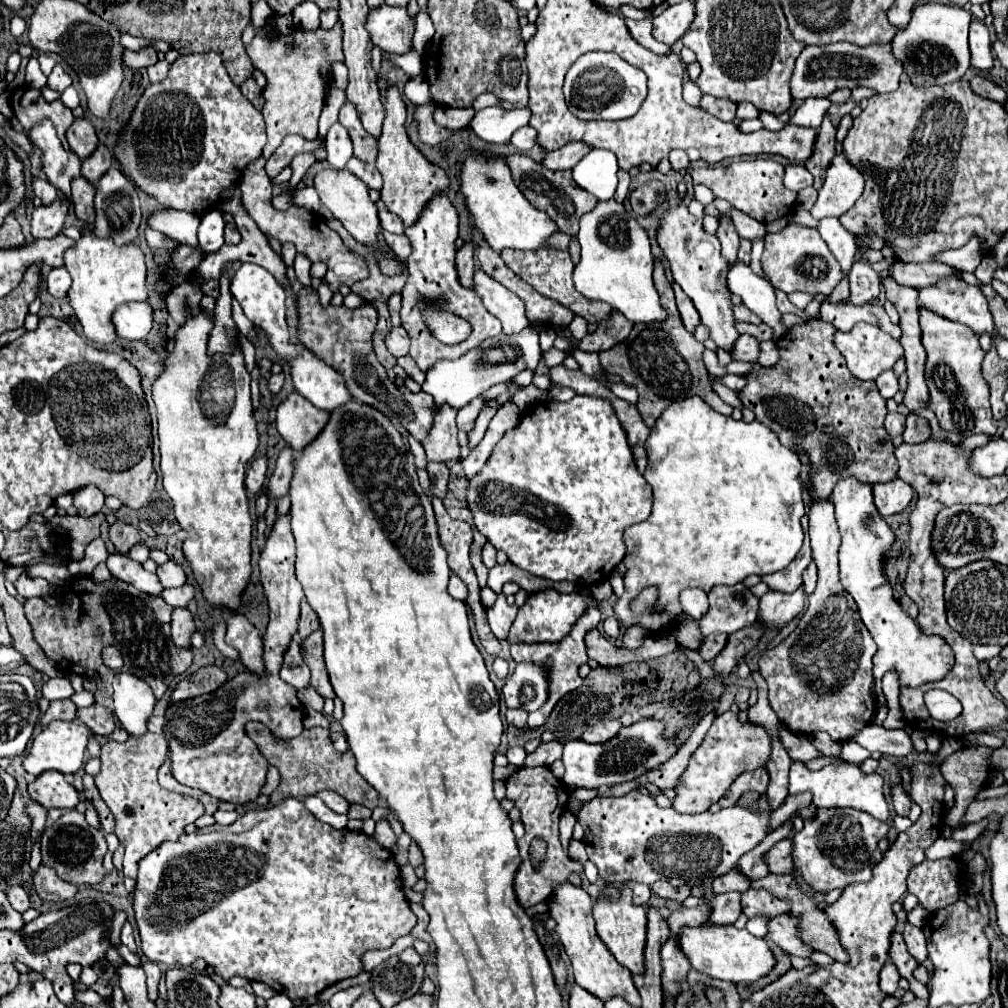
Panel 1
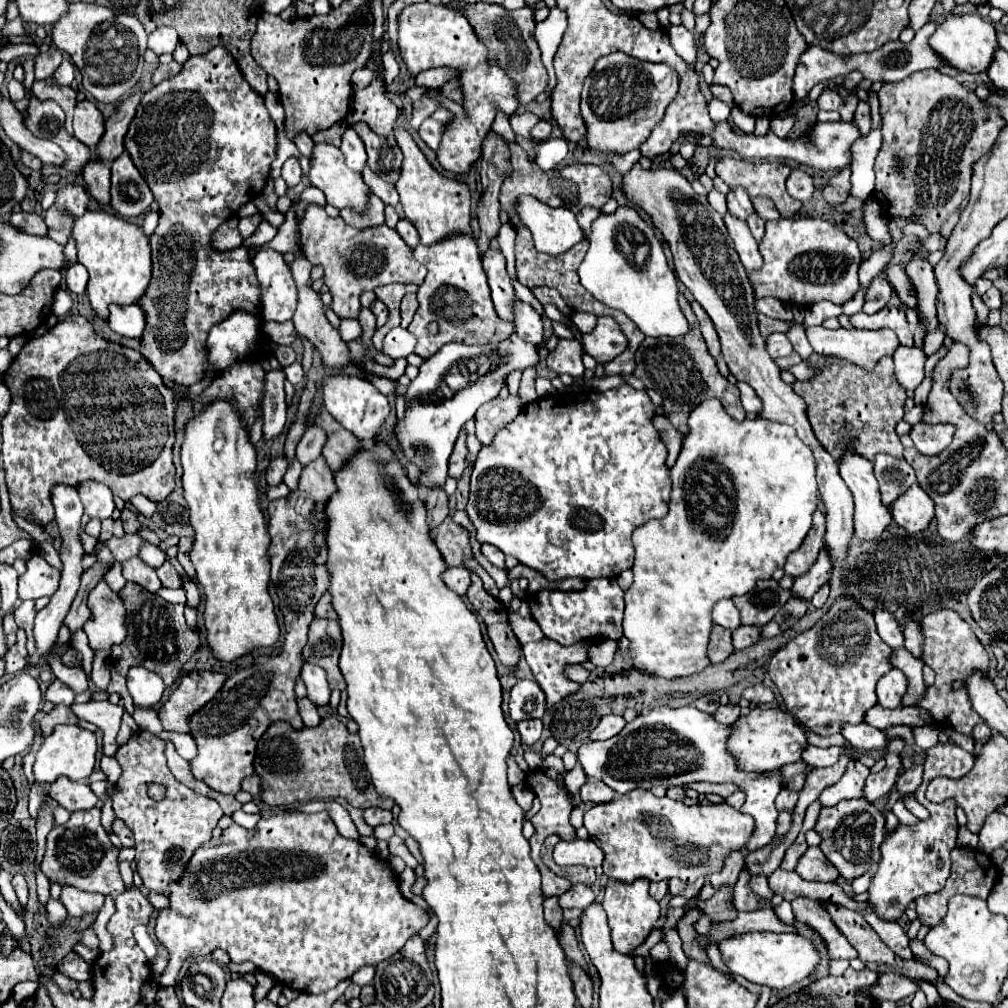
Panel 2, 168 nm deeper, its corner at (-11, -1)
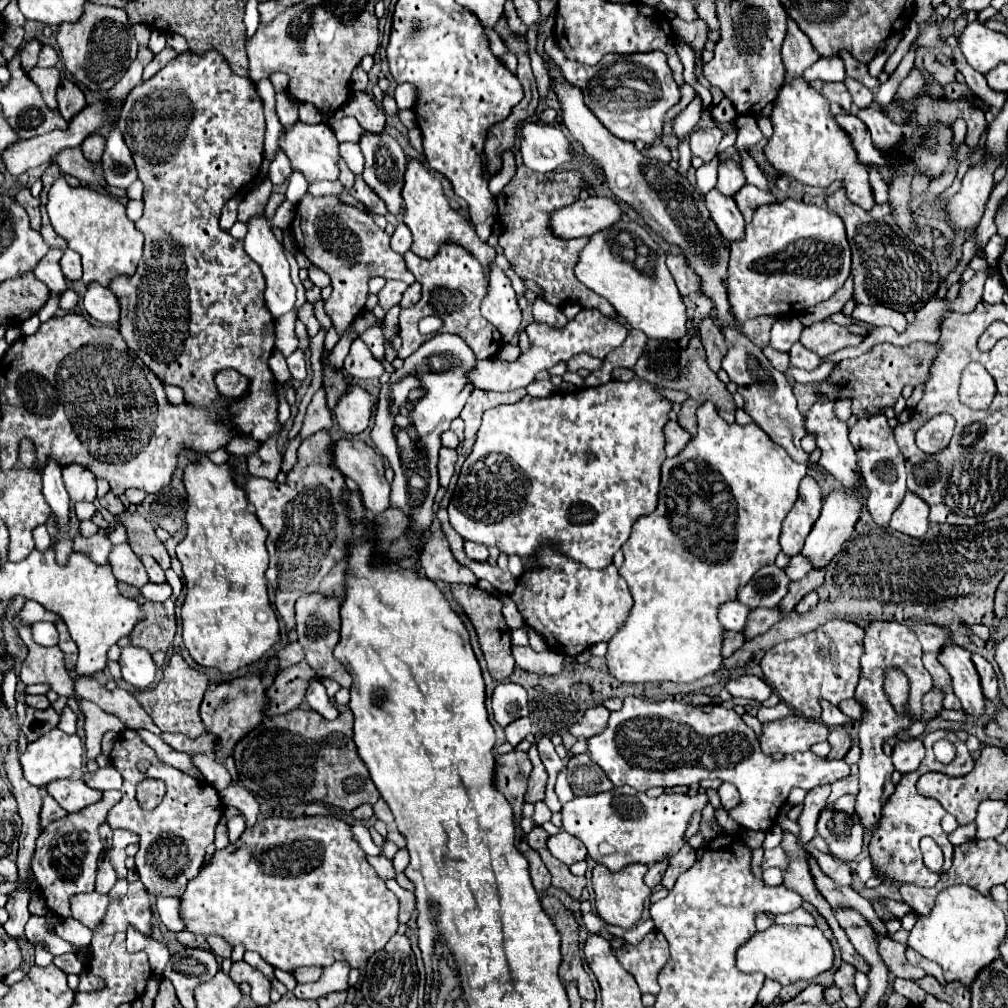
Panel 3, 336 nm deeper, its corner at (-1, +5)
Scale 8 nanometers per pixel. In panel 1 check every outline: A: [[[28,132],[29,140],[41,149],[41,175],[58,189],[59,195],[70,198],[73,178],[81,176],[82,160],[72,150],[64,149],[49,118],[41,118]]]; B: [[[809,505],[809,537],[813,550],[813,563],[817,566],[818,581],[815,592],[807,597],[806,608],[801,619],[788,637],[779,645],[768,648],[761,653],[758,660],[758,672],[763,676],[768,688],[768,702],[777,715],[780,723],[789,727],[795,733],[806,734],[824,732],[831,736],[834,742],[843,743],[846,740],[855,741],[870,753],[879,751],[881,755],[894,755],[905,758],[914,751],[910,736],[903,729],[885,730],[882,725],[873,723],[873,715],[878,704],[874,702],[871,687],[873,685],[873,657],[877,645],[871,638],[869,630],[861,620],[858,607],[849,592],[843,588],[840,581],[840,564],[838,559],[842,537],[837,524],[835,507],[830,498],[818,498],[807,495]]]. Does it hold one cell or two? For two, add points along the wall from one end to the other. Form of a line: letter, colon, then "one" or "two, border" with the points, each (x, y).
A: one
B: two, border (872, 722), (858, 729), (848, 739)

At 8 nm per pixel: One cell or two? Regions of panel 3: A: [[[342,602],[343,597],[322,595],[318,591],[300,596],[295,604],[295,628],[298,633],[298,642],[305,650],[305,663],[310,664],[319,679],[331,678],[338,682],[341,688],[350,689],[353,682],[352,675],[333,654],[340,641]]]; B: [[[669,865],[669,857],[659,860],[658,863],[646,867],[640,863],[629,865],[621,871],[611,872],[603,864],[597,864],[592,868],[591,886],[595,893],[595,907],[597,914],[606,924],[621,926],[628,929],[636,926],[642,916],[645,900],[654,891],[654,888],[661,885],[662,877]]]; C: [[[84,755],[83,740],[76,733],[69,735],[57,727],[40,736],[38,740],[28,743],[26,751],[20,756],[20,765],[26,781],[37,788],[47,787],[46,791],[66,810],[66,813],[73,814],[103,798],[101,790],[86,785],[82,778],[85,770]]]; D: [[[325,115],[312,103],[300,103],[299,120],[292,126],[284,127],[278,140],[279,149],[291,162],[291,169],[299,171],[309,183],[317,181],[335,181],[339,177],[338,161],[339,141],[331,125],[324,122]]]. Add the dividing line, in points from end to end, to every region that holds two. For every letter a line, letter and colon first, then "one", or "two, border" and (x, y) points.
A: one
B: two, border (648, 867), (642, 879), (653, 890)
C: two, border (81, 777), (54, 779), (47, 787)
D: two, border (299, 118), (301, 121), (308, 123), (324, 123)

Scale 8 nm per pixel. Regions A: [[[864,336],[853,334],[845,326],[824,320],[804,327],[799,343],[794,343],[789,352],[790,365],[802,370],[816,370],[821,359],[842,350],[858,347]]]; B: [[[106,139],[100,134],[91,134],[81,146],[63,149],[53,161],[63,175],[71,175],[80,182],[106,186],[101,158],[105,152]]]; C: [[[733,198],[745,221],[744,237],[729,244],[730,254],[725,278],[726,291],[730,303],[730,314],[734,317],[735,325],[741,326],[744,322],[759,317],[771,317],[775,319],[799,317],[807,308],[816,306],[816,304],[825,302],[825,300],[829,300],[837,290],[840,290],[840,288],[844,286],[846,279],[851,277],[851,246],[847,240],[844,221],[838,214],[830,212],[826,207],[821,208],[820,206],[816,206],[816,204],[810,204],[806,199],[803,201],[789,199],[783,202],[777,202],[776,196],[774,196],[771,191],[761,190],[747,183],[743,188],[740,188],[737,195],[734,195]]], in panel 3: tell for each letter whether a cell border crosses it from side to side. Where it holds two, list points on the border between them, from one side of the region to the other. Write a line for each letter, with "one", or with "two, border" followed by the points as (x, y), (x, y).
A: two, border (799, 343), (810, 350), (821, 358)
B: two, border (81, 146), (81, 152), (88, 159), (100, 161)
C: two, border (776, 202), (760, 205), (753, 212), (750, 221), (745, 223)

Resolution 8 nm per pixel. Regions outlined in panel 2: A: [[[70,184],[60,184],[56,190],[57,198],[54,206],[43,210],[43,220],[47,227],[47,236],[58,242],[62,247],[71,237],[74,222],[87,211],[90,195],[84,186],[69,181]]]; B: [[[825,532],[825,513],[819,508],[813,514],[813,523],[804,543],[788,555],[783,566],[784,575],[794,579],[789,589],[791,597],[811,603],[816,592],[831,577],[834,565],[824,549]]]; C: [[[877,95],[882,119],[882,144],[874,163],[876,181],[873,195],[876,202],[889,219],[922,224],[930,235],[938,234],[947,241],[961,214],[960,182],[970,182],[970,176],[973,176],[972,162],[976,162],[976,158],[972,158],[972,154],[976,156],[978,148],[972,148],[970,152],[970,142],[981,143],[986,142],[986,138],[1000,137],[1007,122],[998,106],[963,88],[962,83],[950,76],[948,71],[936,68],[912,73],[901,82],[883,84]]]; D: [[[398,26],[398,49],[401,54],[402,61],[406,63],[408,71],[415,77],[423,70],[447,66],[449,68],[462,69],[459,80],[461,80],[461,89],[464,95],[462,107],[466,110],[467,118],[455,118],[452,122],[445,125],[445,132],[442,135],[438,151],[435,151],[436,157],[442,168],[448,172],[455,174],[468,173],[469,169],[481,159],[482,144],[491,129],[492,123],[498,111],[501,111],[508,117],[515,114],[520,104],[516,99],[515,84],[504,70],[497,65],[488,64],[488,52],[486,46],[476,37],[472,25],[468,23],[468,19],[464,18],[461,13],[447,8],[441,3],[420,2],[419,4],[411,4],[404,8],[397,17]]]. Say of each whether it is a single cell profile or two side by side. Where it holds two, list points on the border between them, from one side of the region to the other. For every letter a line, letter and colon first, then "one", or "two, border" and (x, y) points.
A: one
B: two, border (823, 549), (818, 553), (815, 561), (809, 568), (794, 579)
C: one
D: one

